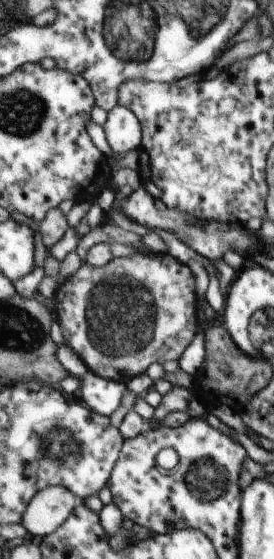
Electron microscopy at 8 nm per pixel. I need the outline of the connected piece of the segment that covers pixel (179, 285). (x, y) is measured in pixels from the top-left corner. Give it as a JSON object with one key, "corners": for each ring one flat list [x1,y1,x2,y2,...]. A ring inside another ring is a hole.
{"corners":[[137,251,133,257,113,257,103,267,93,267,83,263,69,279,57,285,53,295,53,309,57,313,57,323,63,331,65,347,75,351,83,363,95,375,127,385,133,377,143,375,149,365,179,361,181,351,189,345,195,335,195,293,193,271,169,257,167,253,147,253]]}

